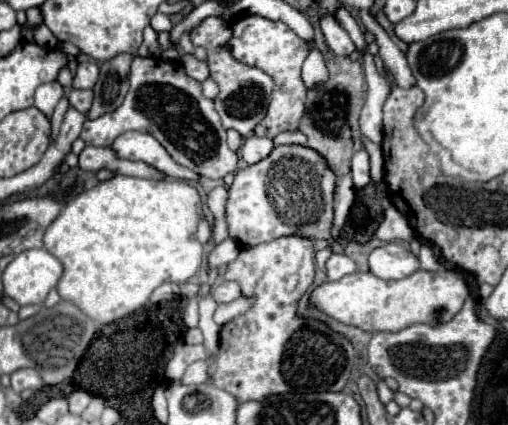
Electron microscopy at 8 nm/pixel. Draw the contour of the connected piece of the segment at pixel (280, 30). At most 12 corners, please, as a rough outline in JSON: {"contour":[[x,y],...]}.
{"contour":[[232,22],[238,62],[274,78],[256,136],[296,130],[304,114],[302,64],[310,44],[284,22]]}

